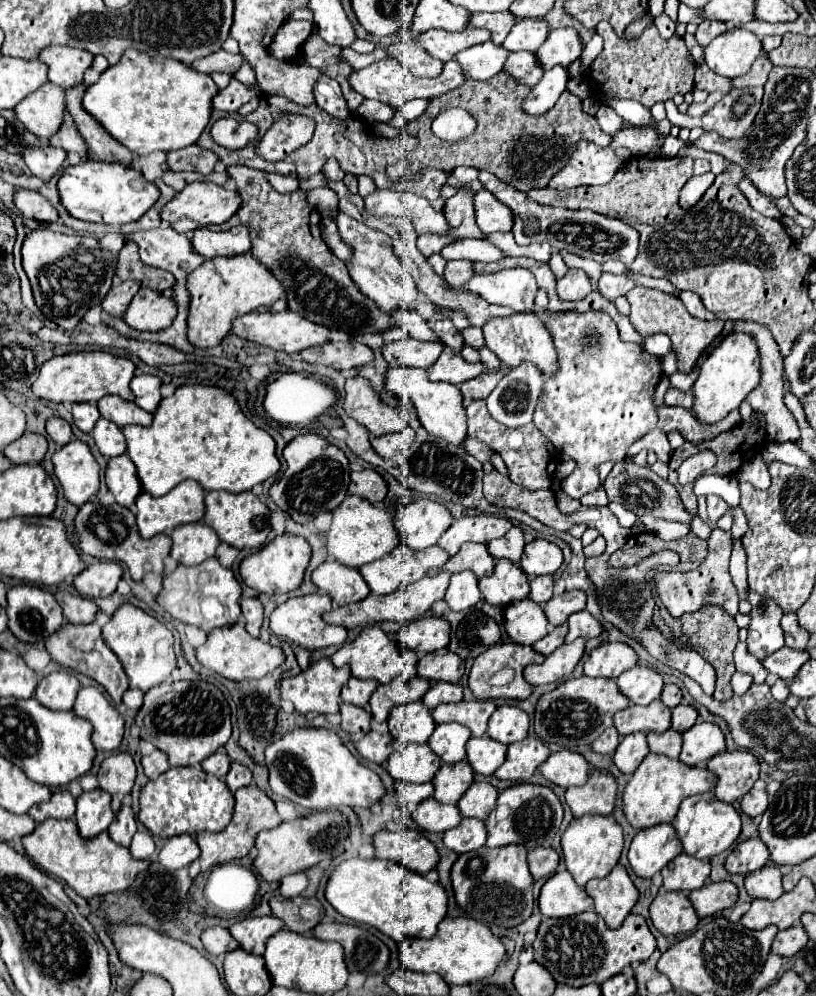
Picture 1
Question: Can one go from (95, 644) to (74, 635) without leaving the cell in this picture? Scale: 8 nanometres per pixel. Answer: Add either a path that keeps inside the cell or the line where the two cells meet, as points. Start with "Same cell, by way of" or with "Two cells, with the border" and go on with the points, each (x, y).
Same cell, by way of (83, 639)

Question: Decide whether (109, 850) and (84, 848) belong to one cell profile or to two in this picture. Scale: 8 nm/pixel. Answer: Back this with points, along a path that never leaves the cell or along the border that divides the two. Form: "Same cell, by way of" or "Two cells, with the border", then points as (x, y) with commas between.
Same cell, by way of (97, 848)

